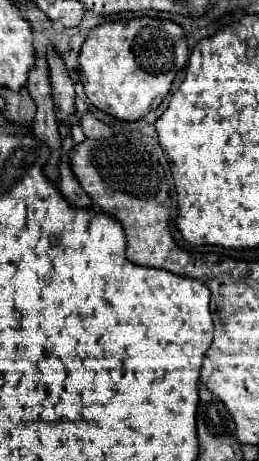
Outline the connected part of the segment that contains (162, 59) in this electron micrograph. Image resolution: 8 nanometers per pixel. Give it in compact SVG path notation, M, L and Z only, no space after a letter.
M154 17L106 21L88 33L80 47L80 75L86 96L100 111L122 121L138 121L156 109L172 89L176 73L186 67L186 61L184 29Z

